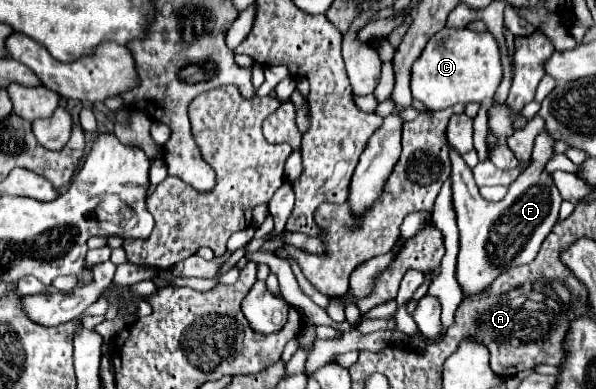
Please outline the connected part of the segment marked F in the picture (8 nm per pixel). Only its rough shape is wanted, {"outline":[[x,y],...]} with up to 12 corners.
{"outline":[[555,138],[501,202],[481,198],[451,150],[461,234],[455,278],[465,298],[533,262],[563,198],[545,170]]}

